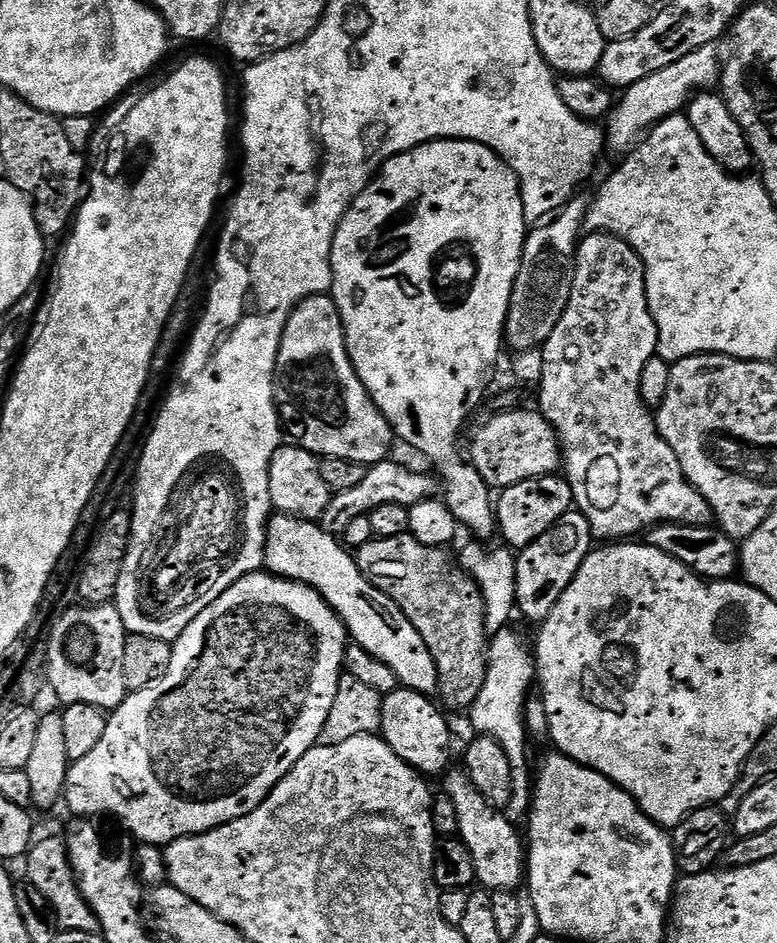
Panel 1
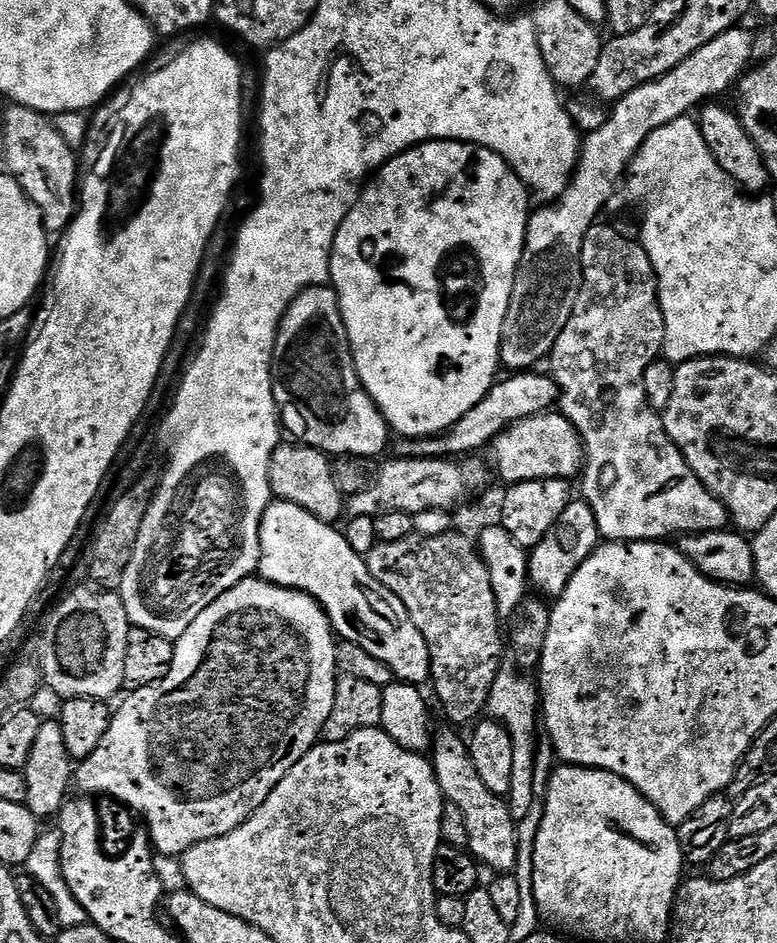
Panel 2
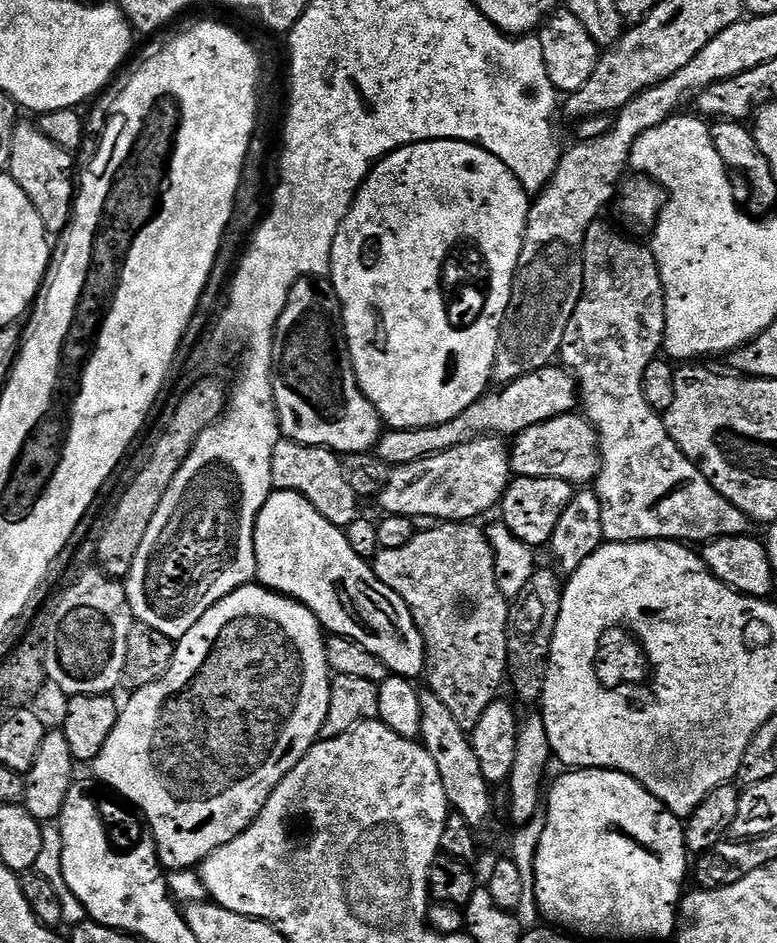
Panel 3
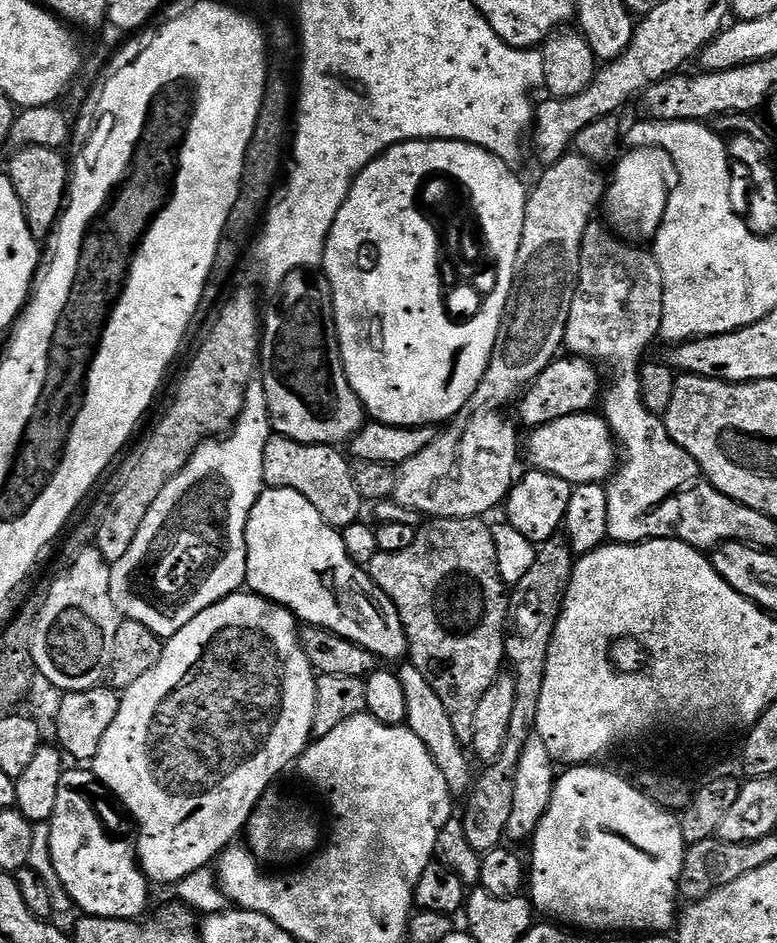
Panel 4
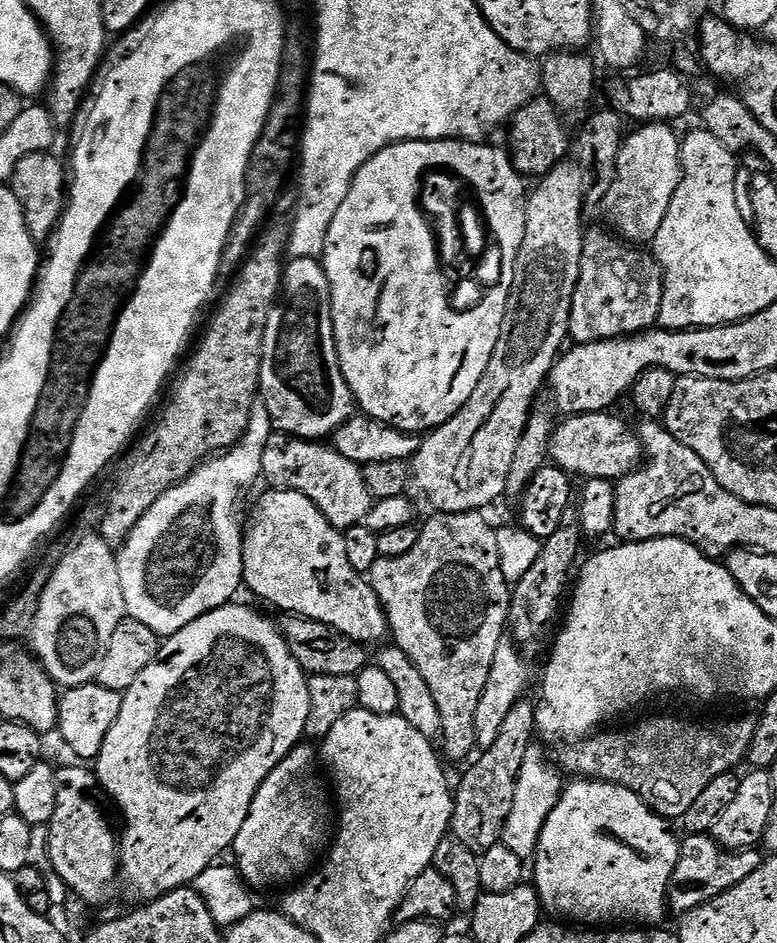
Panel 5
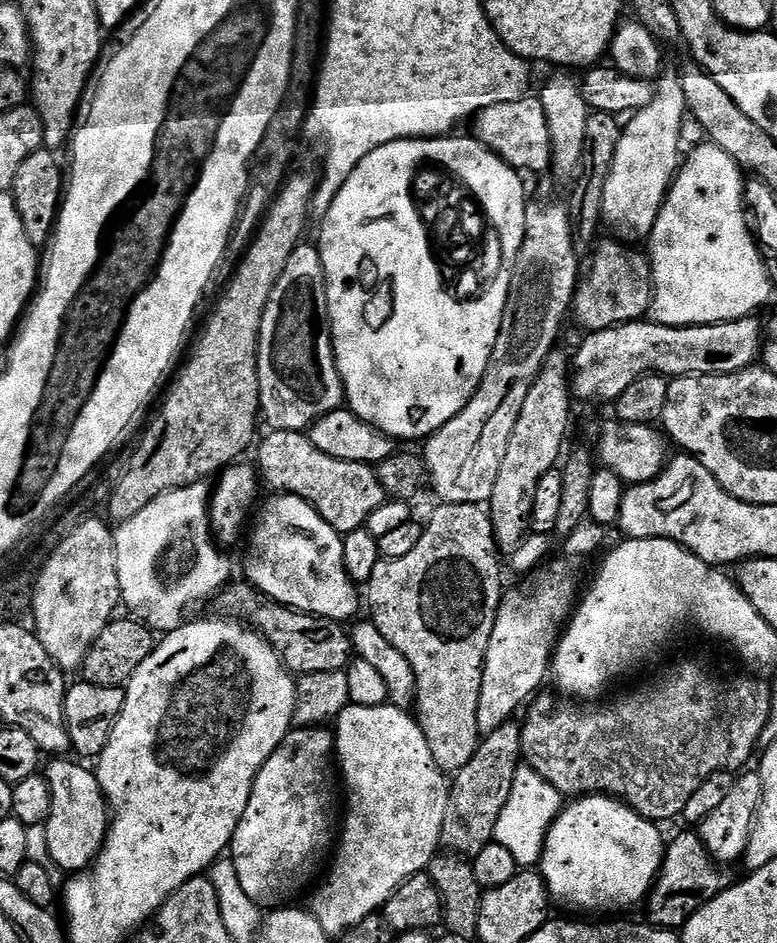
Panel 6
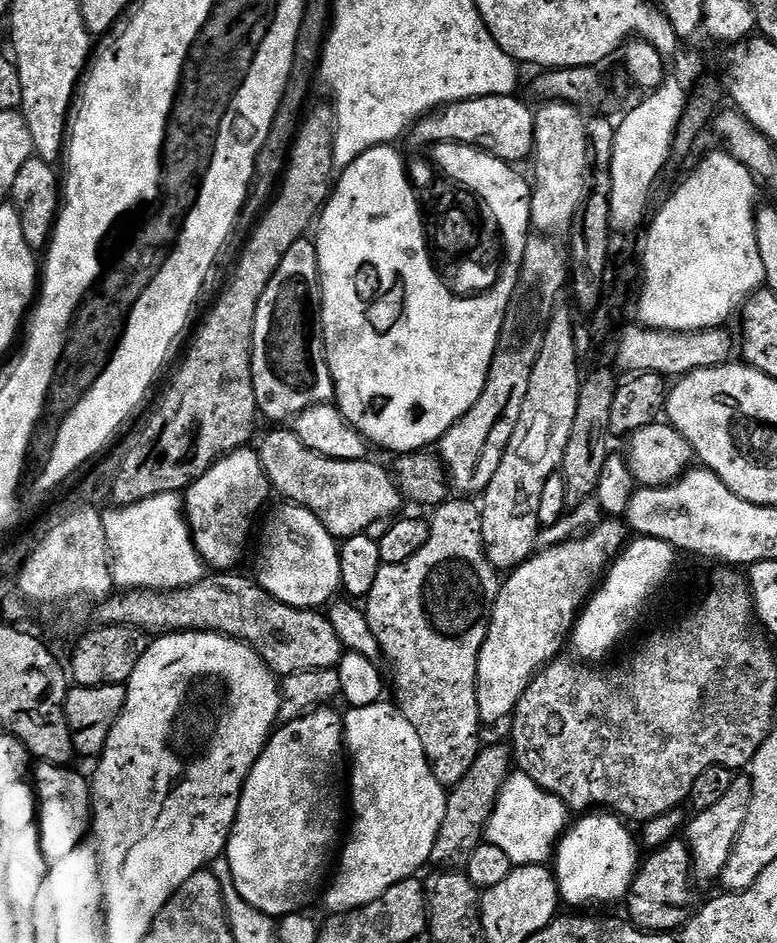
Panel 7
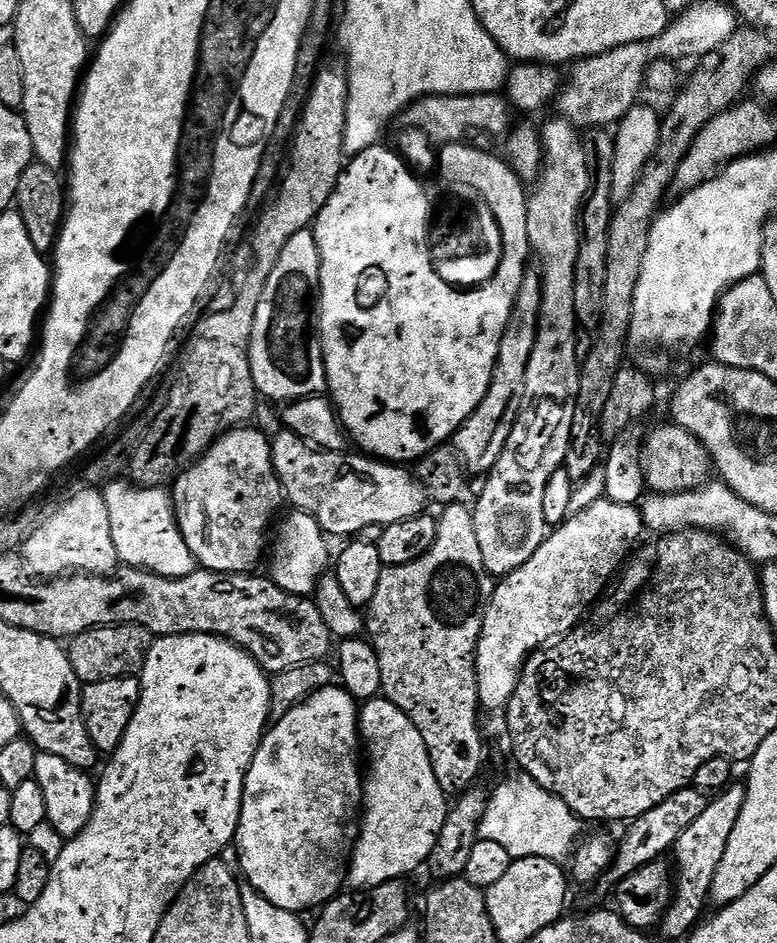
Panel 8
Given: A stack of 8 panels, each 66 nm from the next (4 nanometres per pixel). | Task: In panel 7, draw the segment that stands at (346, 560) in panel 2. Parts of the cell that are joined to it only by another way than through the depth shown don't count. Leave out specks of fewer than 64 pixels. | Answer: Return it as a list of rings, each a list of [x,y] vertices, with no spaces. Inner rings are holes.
[[[284,507],[288,508],[282,509],[268,524],[268,541],[264,544],[264,561],[260,564],[258,582],[283,604],[323,609],[337,599],[342,588],[337,537],[328,533],[320,518],[309,508]]]

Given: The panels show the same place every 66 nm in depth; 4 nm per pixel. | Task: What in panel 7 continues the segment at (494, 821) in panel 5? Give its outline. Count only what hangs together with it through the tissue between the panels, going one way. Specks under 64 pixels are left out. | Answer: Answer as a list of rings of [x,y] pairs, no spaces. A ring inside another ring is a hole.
[[[507,743],[492,744],[481,747],[480,753],[474,758],[474,766],[466,770],[466,778],[462,782],[451,785],[448,792],[448,801],[446,802],[446,818],[442,818],[442,830],[438,830],[438,838],[434,842],[431,863],[442,864],[438,866],[447,866],[452,870],[463,869],[470,862],[470,854],[478,850],[478,846],[484,840],[484,831],[488,828],[488,823],[492,817],[494,806],[498,802],[498,794],[502,786],[508,780],[510,773],[514,768],[514,753]]]

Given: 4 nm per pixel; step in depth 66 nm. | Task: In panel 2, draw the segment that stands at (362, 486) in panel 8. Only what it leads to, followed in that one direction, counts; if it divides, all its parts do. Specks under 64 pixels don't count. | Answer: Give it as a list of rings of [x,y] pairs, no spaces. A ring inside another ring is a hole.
[[[282,442],[274,450],[270,458],[270,474],[268,481],[272,487],[273,497],[277,500],[289,500],[302,510],[314,514],[322,522],[335,525],[336,519],[346,512],[346,498],[338,490],[338,482],[334,482],[332,460],[316,448],[299,442]]]

